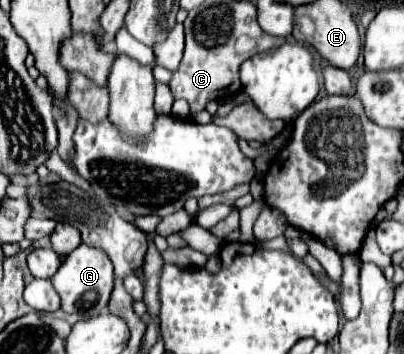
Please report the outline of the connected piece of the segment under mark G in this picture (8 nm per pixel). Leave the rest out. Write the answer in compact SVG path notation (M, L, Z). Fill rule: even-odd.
M87 244L77 246L69 256L65 256L61 268L51 278L57 294L61 296L61 310L67 314L79 314L83 318L97 316L101 310L107 308L109 296L113 292L113 280L115 276L109 256L103 250L91 248Z

